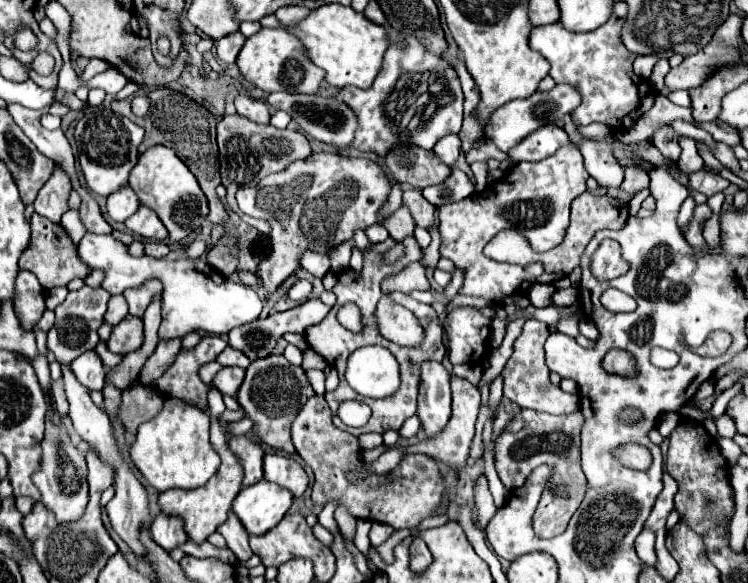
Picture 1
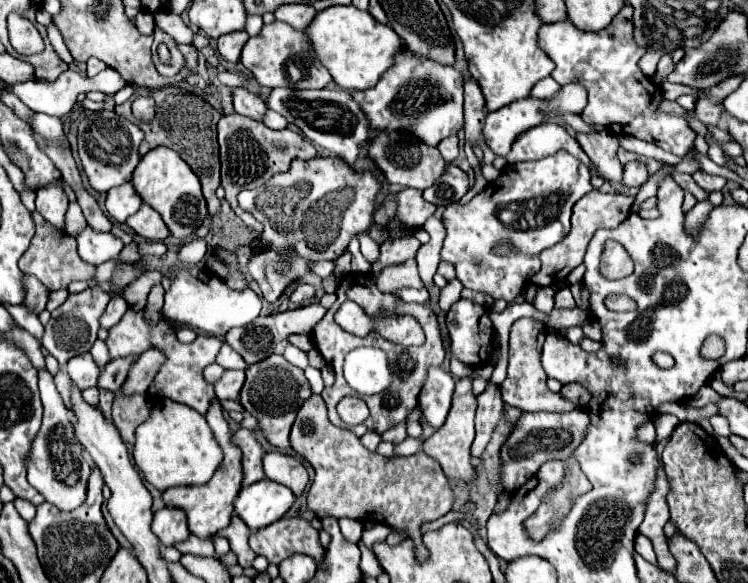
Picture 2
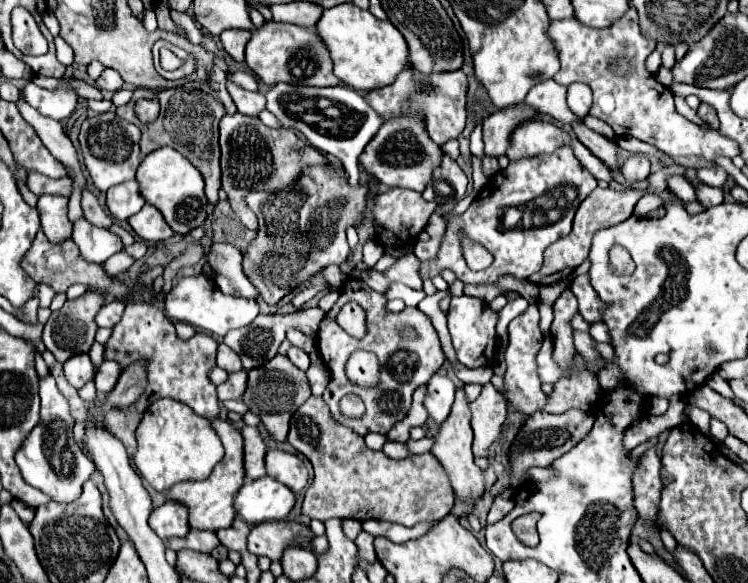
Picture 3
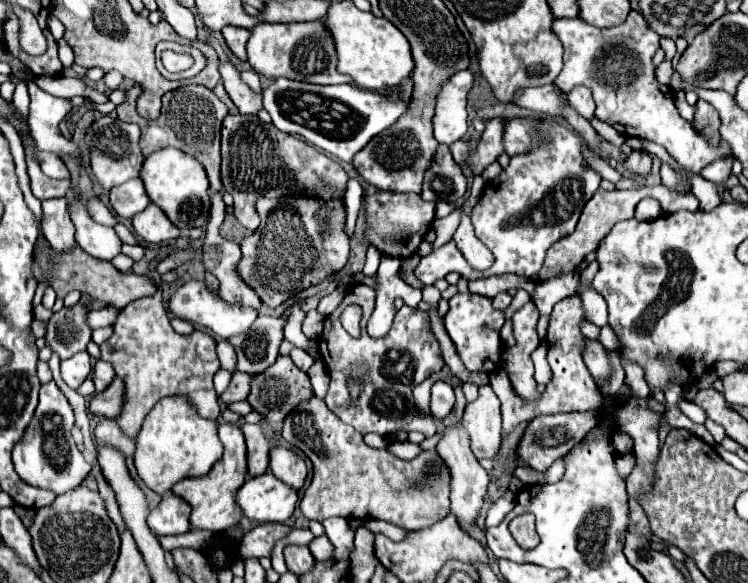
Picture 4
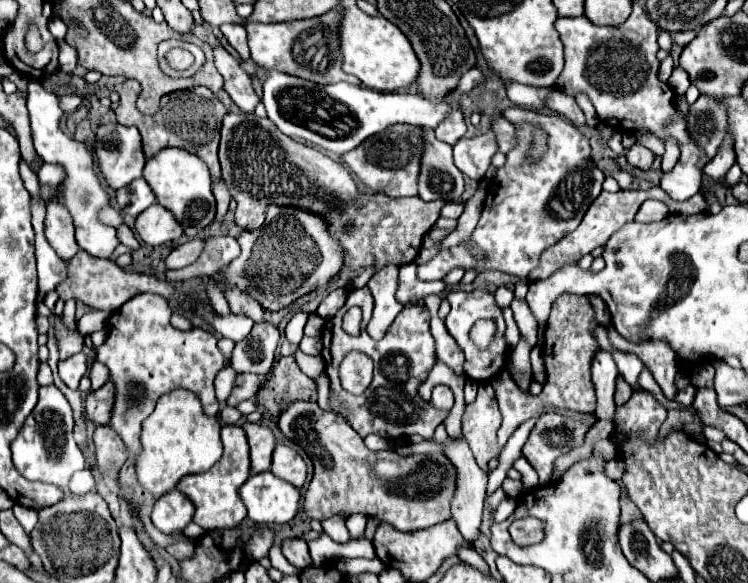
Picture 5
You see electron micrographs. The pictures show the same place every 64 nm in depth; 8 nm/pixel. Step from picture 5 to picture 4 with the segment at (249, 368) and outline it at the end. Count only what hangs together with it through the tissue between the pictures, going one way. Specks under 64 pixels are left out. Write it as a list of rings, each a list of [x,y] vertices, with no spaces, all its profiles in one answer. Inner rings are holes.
[[[258,316],[246,334],[230,338],[228,342],[234,346],[238,356],[236,370],[246,374],[260,374],[272,366],[278,356],[280,342],[284,340],[284,324],[286,318]]]

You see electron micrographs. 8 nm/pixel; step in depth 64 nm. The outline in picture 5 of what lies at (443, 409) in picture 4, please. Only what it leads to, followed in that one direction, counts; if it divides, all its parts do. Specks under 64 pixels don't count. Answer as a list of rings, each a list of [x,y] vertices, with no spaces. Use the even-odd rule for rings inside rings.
[[[436,386],[432,390],[432,404],[440,410],[450,410],[454,404],[454,394],[448,386]]]

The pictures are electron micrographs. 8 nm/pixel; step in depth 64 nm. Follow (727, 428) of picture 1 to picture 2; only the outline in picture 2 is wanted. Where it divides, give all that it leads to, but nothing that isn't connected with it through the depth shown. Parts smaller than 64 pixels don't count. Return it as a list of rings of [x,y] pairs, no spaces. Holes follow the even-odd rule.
[[[712,416],[710,418],[710,424],[714,428],[714,434],[720,434],[720,436],[730,436],[730,428],[728,428],[728,420],[722,418],[722,416]]]

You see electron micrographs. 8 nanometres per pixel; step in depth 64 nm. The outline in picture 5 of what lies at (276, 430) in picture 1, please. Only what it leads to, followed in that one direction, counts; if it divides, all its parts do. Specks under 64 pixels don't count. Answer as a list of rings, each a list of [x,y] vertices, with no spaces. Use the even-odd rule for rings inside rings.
[[[282,356],[274,366],[272,376],[264,378],[264,386],[260,388],[256,400],[270,412],[280,414],[286,404],[300,398],[316,402],[316,382],[298,368],[294,356]]]

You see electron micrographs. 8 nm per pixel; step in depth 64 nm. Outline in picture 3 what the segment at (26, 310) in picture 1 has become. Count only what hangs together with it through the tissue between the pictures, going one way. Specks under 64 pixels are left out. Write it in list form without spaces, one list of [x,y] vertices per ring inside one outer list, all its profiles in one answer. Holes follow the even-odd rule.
[[[38,284],[34,294],[40,298],[40,306],[48,308],[48,306],[52,304],[52,298],[54,298],[54,294],[56,294],[56,292],[52,292],[52,288],[48,288],[46,284]]]

